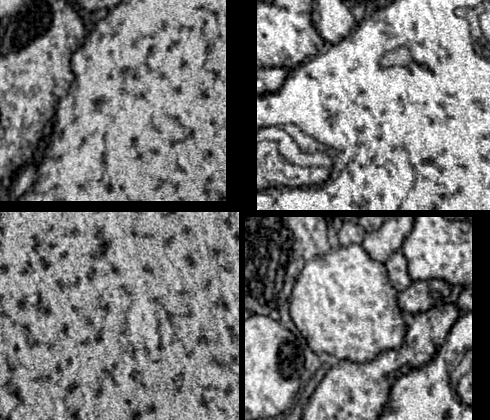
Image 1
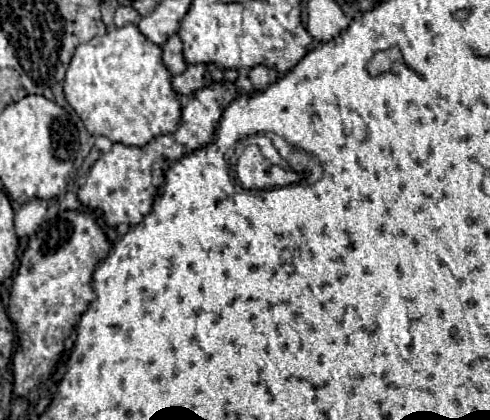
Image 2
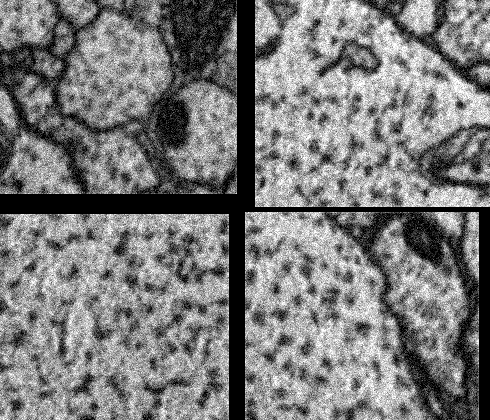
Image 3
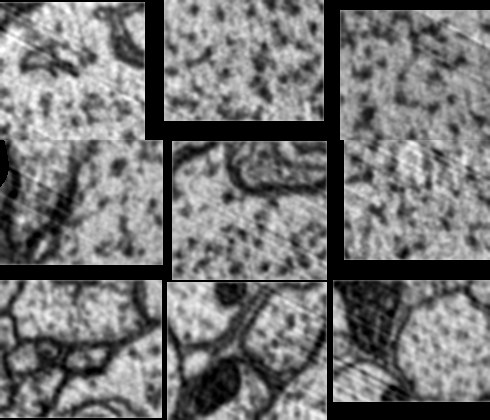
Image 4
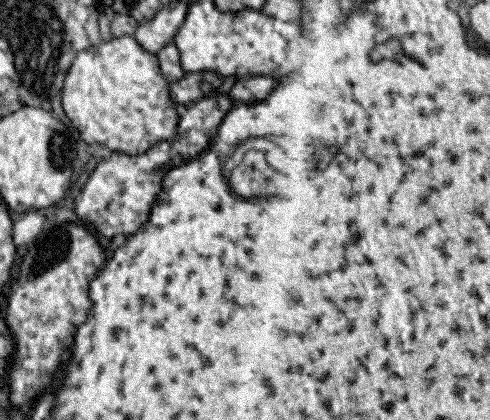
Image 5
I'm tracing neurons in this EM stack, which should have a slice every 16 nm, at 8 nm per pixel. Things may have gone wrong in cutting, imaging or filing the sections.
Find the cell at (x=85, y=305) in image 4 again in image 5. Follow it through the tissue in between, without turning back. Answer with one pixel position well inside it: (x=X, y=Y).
(x=252, y=42)

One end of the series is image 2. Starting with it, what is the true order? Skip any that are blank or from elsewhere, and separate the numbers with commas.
2, 3, 5, 1, 4

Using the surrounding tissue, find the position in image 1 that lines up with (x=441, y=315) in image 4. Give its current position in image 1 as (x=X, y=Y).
(x=336, y=270)

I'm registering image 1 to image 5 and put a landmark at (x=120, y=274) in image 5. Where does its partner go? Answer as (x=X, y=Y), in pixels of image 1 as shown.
(x=102, y=46)

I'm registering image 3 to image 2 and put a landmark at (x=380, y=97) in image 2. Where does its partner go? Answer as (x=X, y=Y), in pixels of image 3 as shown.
(x=363, y=93)

